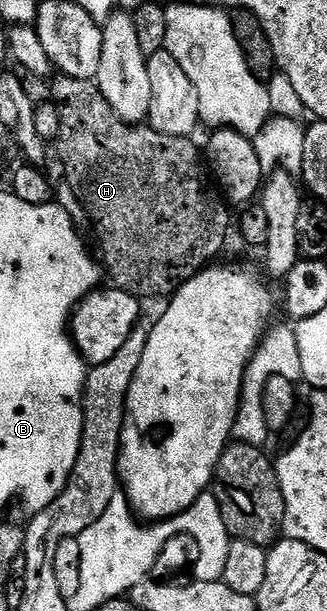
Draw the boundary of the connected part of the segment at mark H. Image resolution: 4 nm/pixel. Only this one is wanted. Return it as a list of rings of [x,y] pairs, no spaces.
[[[56,74],[53,79],[53,90],[53,102],[61,113],[61,133],[53,143],[54,146],[59,146],[59,159],[64,163],[63,175],[67,178],[64,179],[66,186],[73,189],[73,193],[79,198],[79,204],[83,206],[84,216],[89,220],[89,223],[91,219],[92,225],[95,226],[95,235],[99,238],[100,249],[103,250],[101,263],[105,268],[106,278],[108,275],[111,278],[108,280],[114,286],[120,287],[125,293],[136,295],[141,301],[155,299],[158,295],[164,295],[164,297],[174,295],[180,285],[188,283],[198,271],[204,270],[208,265],[214,264],[218,260],[215,258],[222,253],[223,246],[227,243],[227,230],[230,227],[232,230],[233,227],[233,215],[231,219],[230,213],[227,212],[228,204],[225,202],[224,196],[216,190],[209,178],[209,171],[205,166],[201,147],[199,149],[198,145],[194,143],[196,140],[191,137],[169,137],[157,133],[150,125],[128,125],[124,123],[122,119],[117,117],[117,113],[113,113],[109,101],[105,101],[105,97],[99,92],[98,82]]]

